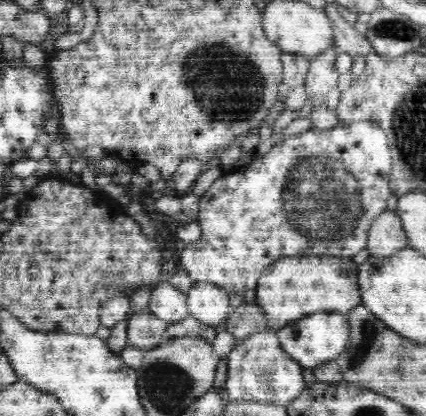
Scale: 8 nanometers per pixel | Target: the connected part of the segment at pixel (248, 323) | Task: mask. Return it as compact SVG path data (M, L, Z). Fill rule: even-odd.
M243 302L235 310L231 310L231 314L226 318L225 331L232 334L237 342L255 334L256 331L267 331L268 320L265 313L261 311L261 307L253 302Z

